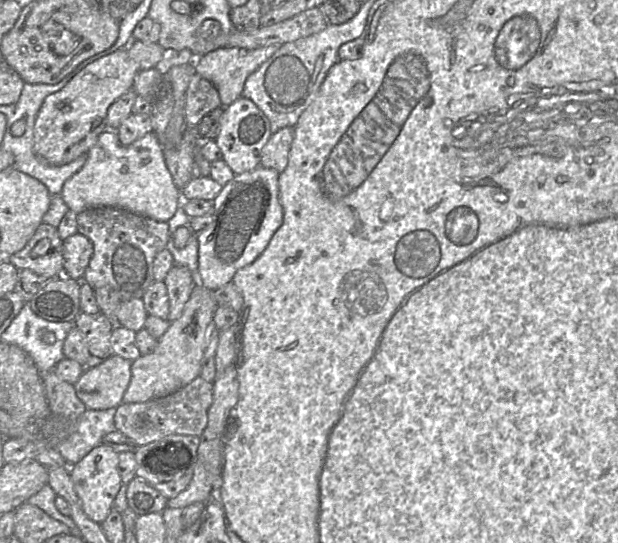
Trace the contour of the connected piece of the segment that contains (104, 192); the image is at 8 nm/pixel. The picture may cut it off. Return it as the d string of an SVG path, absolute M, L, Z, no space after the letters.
M109 127L98 136L83 167L65 182L60 196L76 214L90 208L113 207L163 222L174 216L183 201L156 134L149 132L130 145L123 145L117 128Z

